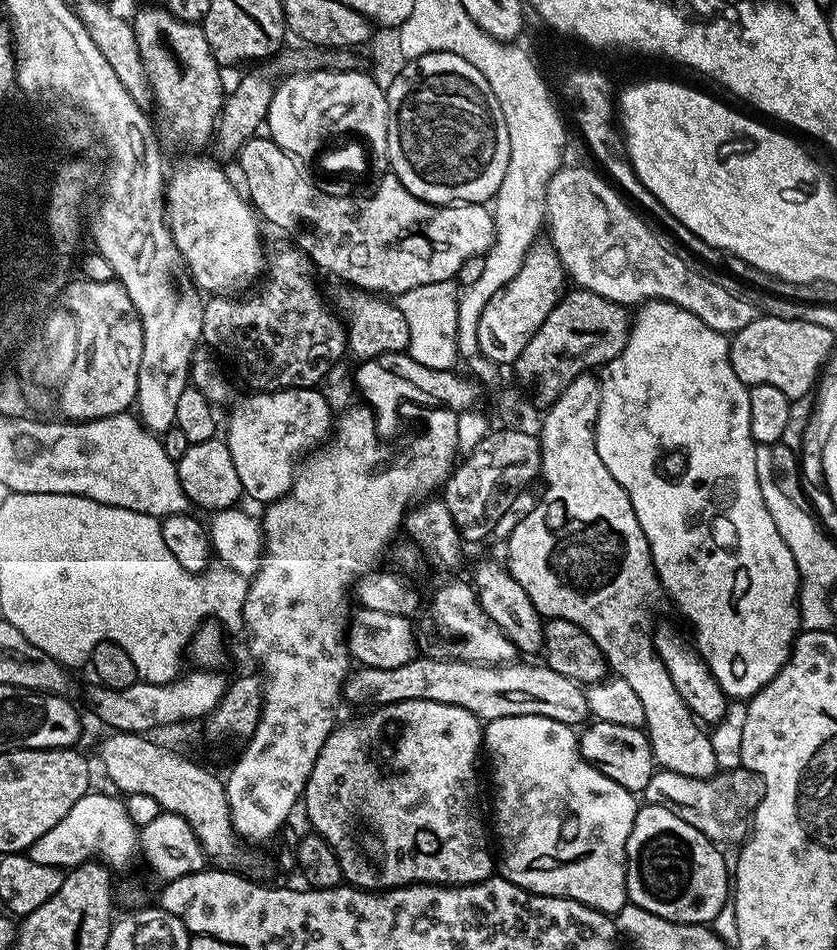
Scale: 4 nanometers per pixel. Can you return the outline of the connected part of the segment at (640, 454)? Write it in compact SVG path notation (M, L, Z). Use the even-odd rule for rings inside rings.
M649 300L641 303L635 309L628 341L622 351L603 369L604 377L601 375L598 380L600 413L596 415L596 449L598 458L602 458L606 470L614 474L614 478L622 486L622 490L626 490L634 506L634 514L646 534L652 565L660 577L661 589L672 595L672 600L680 607L681 614L696 627L694 644L700 656L708 664L725 696L733 701L744 702L758 690L762 690L762 686L769 684L780 673L780 667L788 661L798 629L801 627L798 607L800 575L794 562L794 554L790 554L790 546L782 542L782 534L778 534L778 526L774 526L774 518L770 518L770 510L766 510L766 502L762 502L762 490L758 486L756 469L757 443L750 434L749 385L743 384L738 374L734 374L734 366L728 357L729 343L729 337L725 333L706 326L702 318L690 314L685 308L679 308L668 300Z

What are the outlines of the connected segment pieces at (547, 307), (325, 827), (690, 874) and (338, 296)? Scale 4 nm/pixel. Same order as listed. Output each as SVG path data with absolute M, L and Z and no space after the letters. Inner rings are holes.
M533 243L522 262L522 270L518 270L512 281L486 302L486 310L482 310L482 318L478 322L478 346L482 354L498 366L515 365L519 361L530 338L534 338L542 322L546 322L550 310L554 310L565 291L566 273L560 255L551 243L540 243Z
M403 700L402 702L394 702L393 704L381 704L373 707L369 716L364 716L361 720L352 720L349 724L333 727L331 734L326 738L326 742L322 746L322 750L318 754L318 758L314 762L314 770L308 776L308 785L304 788L302 797L302 808L308 811L308 820L312 823L311 831L315 835L320 836L323 840L327 840L328 844L334 850L336 861L340 863L341 877L351 887L362 888L365 892L382 892L390 888L405 888L407 884L438 884L441 886L459 886L461 884L480 884L493 875L492 869L492 852L494 856L494 844L488 841L488 832L490 836L490 824L484 821L484 812L480 809L480 780L476 777L476 759L482 756L482 745L484 742L484 729L480 717L474 715L470 710L466 710L462 706L454 706L453 704L439 704L438 702L430 702L429 700Z
M645 803L637 807L634 826L626 842L628 855L628 898L642 910L658 914L658 918L675 924L711 925L712 919L730 900L730 870L724 861L724 852L684 821L676 810L666 804L652 805Z
M348 282L337 283L337 288L332 292L333 305L340 311L343 318L342 323L346 329L346 348L356 362L373 359L378 355L385 355L387 352L404 352L408 347L408 327L406 318L402 318L402 310L396 308L391 299L383 295L357 288Z

